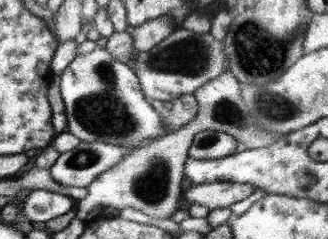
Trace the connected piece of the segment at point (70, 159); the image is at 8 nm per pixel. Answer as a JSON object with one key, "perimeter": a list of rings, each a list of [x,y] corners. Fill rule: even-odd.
{"perimeter":[[[147,138],[137,146],[110,144],[95,140],[81,140],[72,150],[60,154],[49,168],[54,182],[62,186],[79,186],[86,188],[102,172],[112,168],[128,151],[137,149],[157,138]]]}

